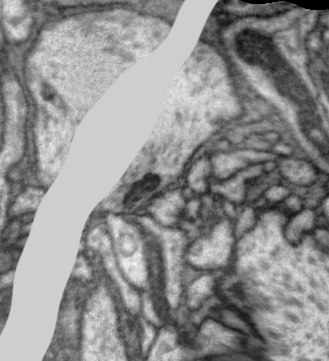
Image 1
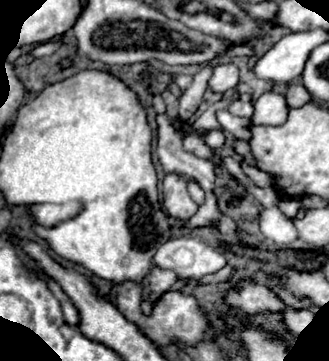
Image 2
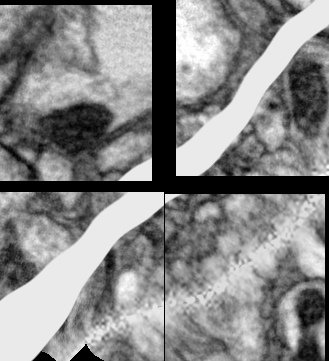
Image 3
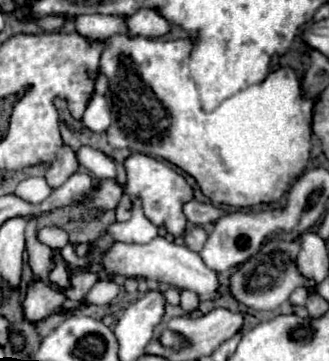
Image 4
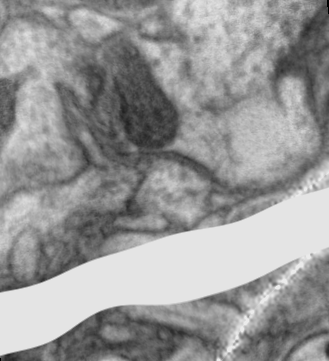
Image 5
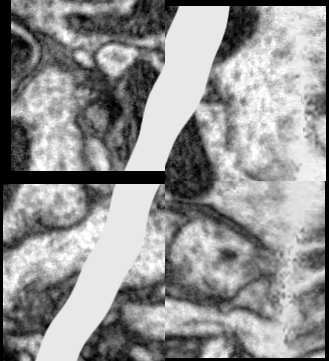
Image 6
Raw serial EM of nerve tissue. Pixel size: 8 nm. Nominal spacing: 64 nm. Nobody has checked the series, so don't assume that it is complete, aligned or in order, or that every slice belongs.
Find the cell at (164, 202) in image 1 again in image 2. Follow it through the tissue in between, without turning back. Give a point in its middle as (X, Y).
(176, 202)

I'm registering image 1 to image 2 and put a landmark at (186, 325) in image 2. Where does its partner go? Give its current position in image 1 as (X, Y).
(77, 288)

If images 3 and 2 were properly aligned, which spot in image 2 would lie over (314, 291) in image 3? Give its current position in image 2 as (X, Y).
(313, 67)

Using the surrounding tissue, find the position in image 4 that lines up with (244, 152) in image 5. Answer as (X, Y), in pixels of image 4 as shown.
(233, 160)

